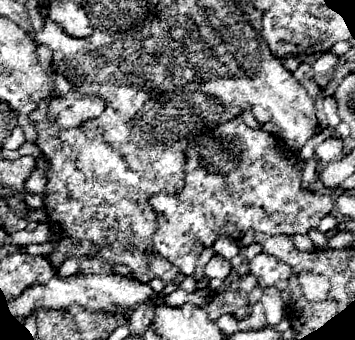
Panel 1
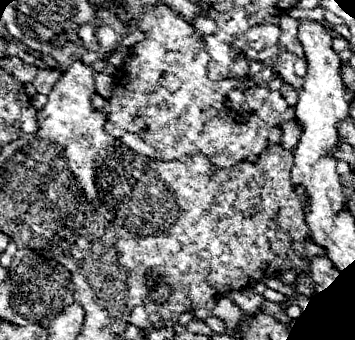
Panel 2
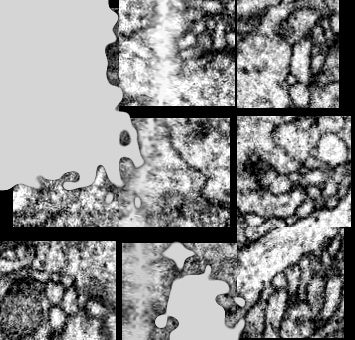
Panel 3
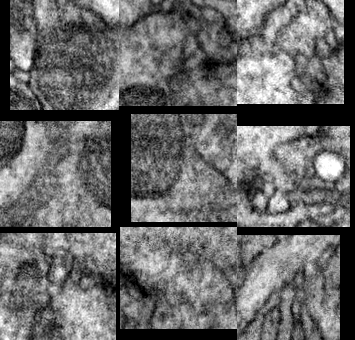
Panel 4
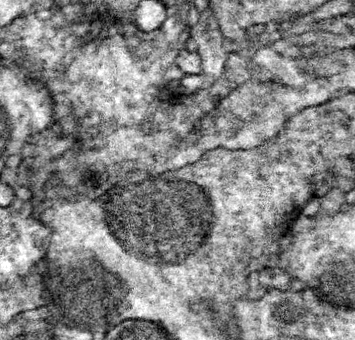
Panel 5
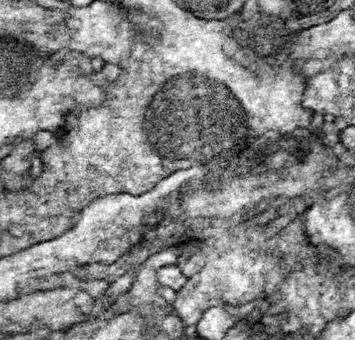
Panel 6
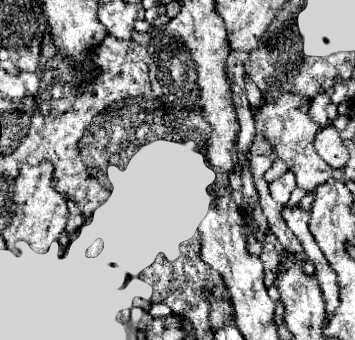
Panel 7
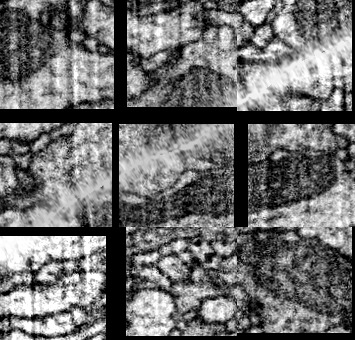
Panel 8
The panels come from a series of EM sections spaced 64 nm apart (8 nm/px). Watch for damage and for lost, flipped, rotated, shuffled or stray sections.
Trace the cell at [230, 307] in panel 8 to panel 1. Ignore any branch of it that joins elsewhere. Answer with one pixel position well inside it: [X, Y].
[269, 298]

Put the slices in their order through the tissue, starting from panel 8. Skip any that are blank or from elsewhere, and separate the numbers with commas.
8, 7, 6, 5, 4, 3, 2, 1

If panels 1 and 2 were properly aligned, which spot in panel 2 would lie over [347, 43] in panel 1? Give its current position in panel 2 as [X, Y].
[0, 56]

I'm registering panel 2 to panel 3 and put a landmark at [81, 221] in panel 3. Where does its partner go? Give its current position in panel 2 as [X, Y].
[148, 281]

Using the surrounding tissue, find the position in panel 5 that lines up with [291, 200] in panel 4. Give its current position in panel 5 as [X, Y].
[187, 50]

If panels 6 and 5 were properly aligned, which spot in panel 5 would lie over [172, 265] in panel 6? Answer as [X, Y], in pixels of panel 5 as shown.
[187, 76]

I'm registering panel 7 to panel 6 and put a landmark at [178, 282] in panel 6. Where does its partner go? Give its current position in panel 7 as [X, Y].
[289, 181]

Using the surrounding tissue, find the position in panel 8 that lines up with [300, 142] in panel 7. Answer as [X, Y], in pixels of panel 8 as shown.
[216, 285]

